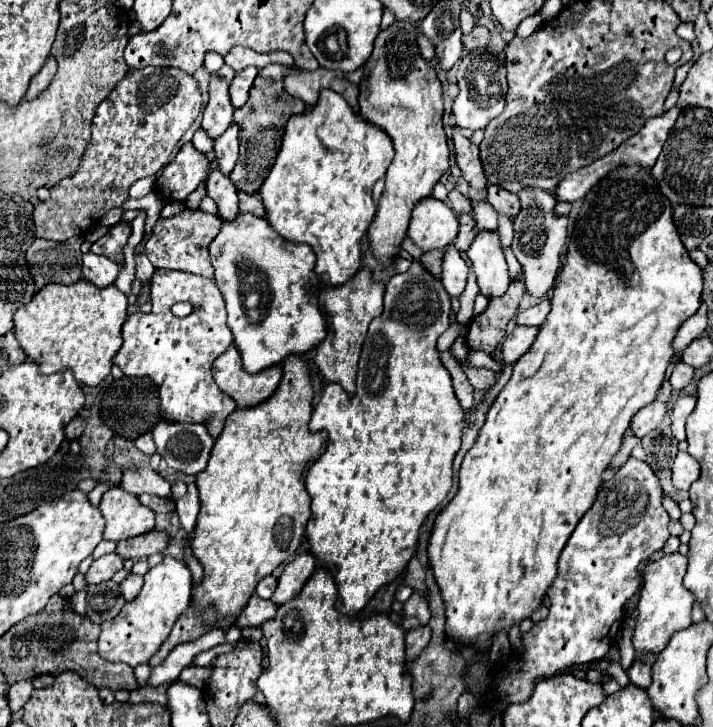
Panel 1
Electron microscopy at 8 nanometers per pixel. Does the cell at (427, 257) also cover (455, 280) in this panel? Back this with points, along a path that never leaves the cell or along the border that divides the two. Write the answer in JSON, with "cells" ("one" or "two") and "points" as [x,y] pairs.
{"cells":"two","points":[[440,278],[442,258],[445,249]]}

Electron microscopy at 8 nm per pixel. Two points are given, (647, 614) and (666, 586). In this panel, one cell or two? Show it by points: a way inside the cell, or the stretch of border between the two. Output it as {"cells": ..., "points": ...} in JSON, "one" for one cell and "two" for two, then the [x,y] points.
{"cells":"one","points":[[653,599]]}

